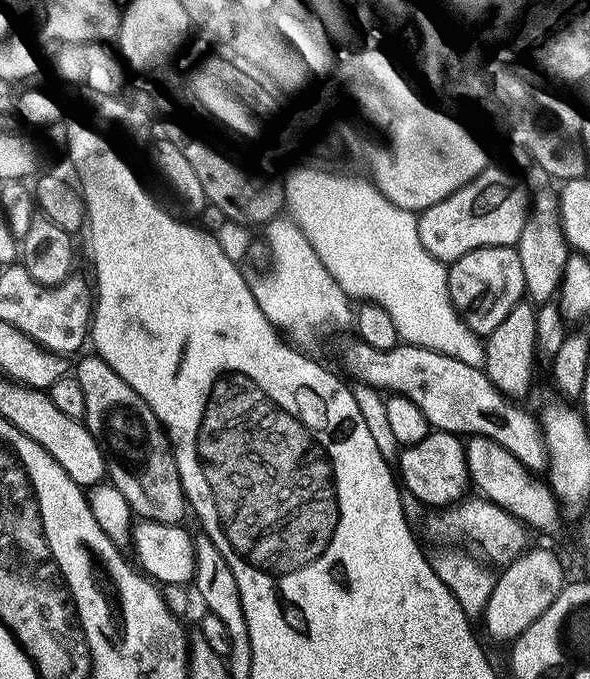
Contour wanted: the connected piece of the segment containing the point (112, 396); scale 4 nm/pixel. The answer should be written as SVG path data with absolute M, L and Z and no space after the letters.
M99 366L91 367L81 367L74 383L76 389L82 394L85 403L91 409L92 407L100 408L98 444L110 461L110 483L113 490L119 494L122 502L126 502L126 506L130 506L130 514L134 514L136 524L154 522L187 525L190 520L190 513L186 506L186 498L182 494L178 470L172 457L172 447L164 432L164 427L153 418L148 407L121 380L114 378L114 374L110 374L105 368Z

